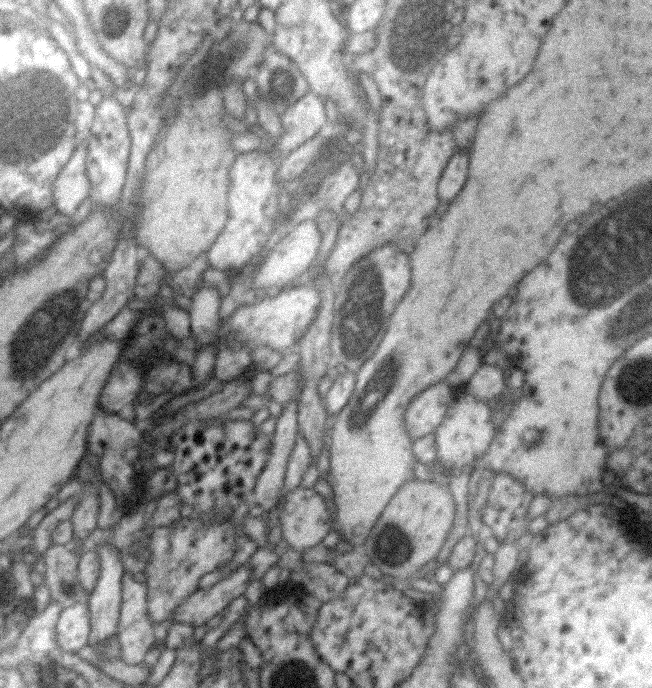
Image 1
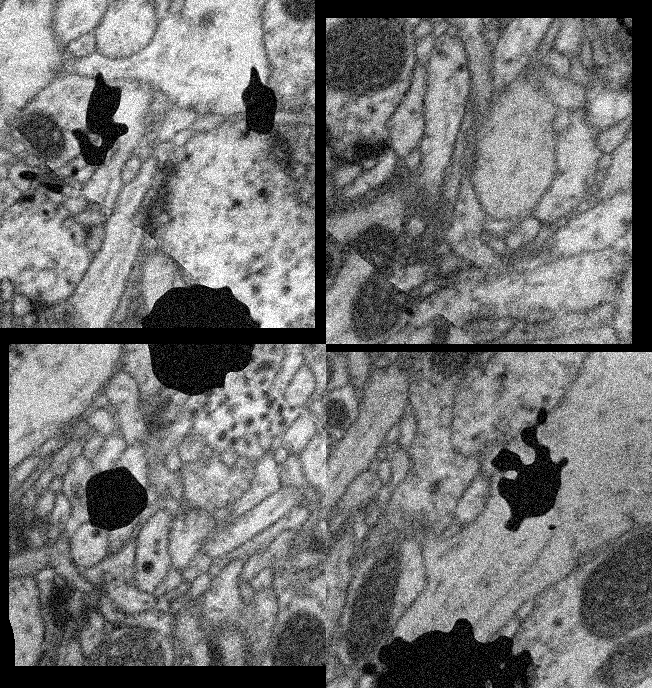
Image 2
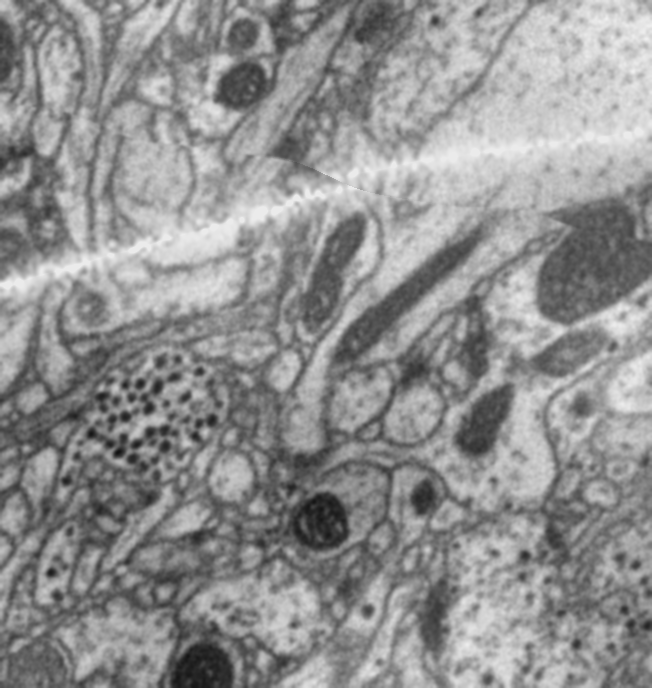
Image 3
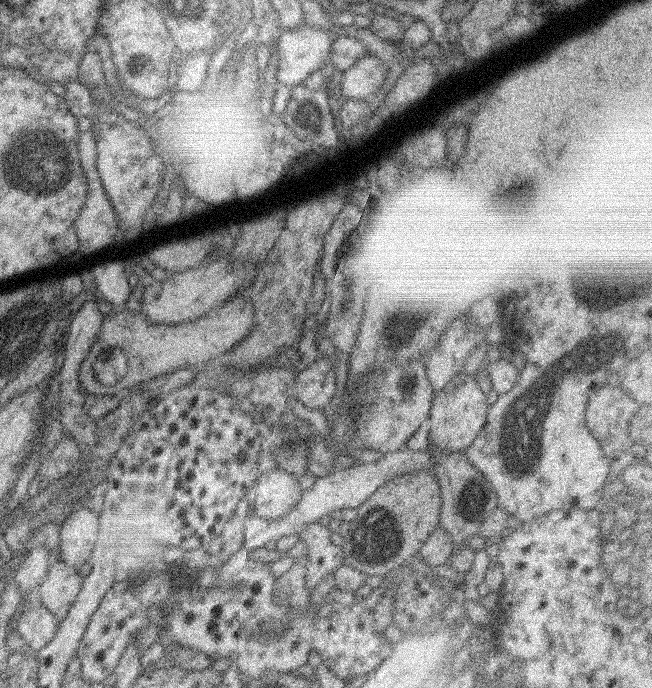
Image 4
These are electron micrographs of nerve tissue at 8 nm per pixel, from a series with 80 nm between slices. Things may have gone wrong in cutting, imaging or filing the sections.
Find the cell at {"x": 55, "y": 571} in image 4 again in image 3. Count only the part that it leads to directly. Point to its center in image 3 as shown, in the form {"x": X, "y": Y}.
{"x": 13, "y": 519}

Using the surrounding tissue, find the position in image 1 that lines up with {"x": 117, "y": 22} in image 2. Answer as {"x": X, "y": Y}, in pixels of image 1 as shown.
{"x": 458, "y": 421}

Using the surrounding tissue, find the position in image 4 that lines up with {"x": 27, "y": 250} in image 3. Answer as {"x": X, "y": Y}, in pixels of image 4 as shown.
{"x": 55, "y": 306}

